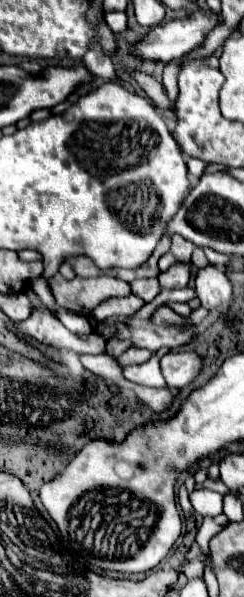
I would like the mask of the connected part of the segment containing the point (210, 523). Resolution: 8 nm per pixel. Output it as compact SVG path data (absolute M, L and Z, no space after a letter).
M224 514L214 516L214 518L204 518L204 522L202 522L202 526L200 526L198 534L196 534L196 542L200 544L200 548L202 548L204 554L209 554L210 538L212 538L216 532L220 532L226 524L228 524L228 518L226 518Z

